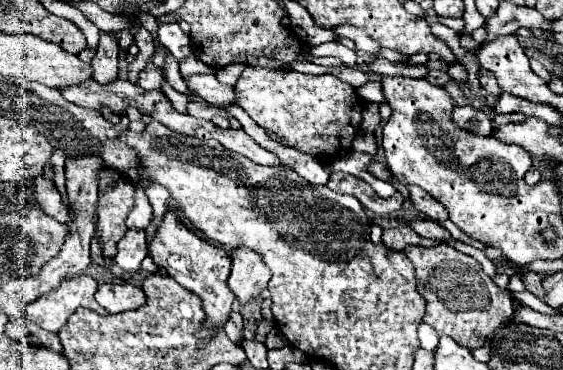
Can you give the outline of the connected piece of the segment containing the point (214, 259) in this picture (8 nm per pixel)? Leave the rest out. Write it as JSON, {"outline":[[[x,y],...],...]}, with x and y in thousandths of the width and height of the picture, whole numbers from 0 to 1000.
{"outline":[[[300,568],[293,578],[265,676],[268,676],[268,697],[279,719],[293,724],[304,751],[311,751],[321,773],[329,773],[332,784],[346,789],[357,805],[361,838],[368,849],[368,870],[364,870],[368,886],[357,892],[353,908],[371,914],[375,908],[371,881],[396,881],[407,865],[407,843],[410,843],[410,827],[417,816],[417,800],[403,778],[403,751],[407,751],[407,735],[410,735],[410,697],[403,692],[403,681],[396,670],[378,665],[378,659],[357,649],[353,638],[346,638],[314,589],[314,578],[307,568]]]}

